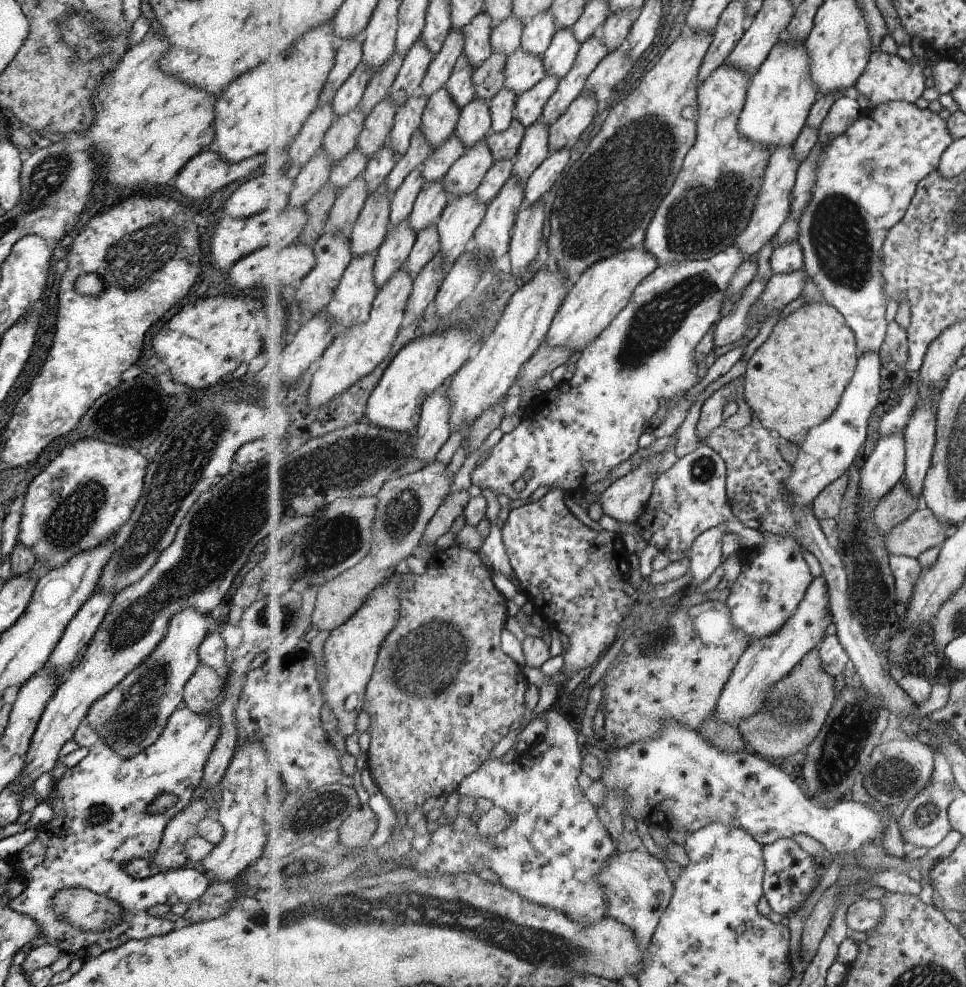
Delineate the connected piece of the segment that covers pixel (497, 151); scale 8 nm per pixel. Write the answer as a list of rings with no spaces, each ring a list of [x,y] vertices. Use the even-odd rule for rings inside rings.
[[[517,118],[507,130],[500,133],[492,132],[487,142],[496,162],[517,157],[525,135],[526,126]]]

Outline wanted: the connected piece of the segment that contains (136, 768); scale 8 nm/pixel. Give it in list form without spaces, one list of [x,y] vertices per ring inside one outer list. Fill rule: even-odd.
[[[180,705],[169,716],[159,738],[143,752],[131,758],[121,758],[100,739],[98,734],[86,722],[81,722],[75,729],[72,739],[79,747],[85,747],[87,754],[72,767],[68,767],[52,788],[46,802],[53,811],[48,823],[36,829],[36,835],[29,844],[8,857],[12,878],[20,878],[24,889],[20,894],[7,901],[7,906],[19,914],[28,916],[38,926],[40,935],[28,942],[30,948],[51,945],[71,958],[85,962],[97,958],[105,951],[111,951],[127,941],[160,937],[171,932],[175,923],[160,917],[152,917],[147,910],[155,904],[173,905],[178,902],[190,903],[197,900],[206,889],[208,875],[198,866],[192,869],[177,868],[173,871],[155,872],[146,878],[133,878],[124,870],[124,864],[131,859],[151,859],[159,846],[163,829],[178,810],[198,794],[201,786],[202,770],[207,757],[220,733],[220,718],[215,712],[196,715],[186,706]],[[80,888],[105,895],[122,908],[122,920],[97,933],[78,932],[51,910],[51,899],[61,889]]]

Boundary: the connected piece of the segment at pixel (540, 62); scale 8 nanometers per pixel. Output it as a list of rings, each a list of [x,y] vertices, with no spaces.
[[[519,47],[509,58],[505,87],[513,89],[518,96],[533,88],[547,76],[544,55],[536,55]]]

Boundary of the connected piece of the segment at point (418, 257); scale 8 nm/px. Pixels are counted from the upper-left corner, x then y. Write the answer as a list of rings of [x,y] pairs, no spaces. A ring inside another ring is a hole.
[[[437,224],[418,232],[416,243],[407,262],[407,270],[417,276],[424,266],[427,266],[442,250],[441,237]]]

